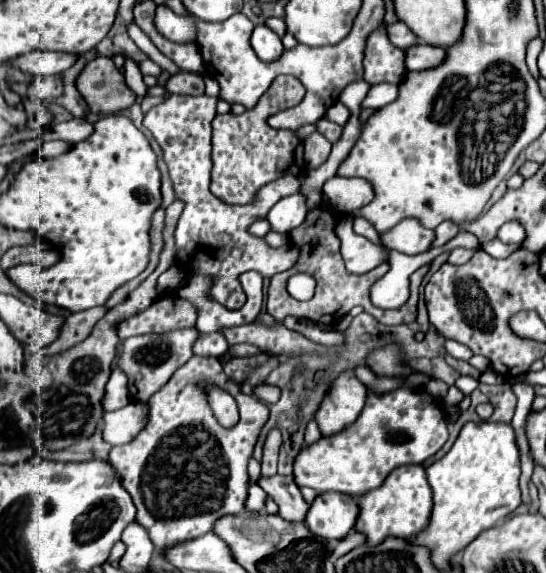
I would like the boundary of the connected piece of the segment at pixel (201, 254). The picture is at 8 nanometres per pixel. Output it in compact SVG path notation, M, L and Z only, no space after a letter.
M179 72L175 76L169 78L167 82L167 90L171 92L161 104L153 106L145 118L143 118L143 126L153 134L153 138L157 140L157 144L163 150L163 160L167 164L169 170L169 178L173 182L173 192L175 198L181 200L185 204L177 228L175 228L175 248L177 248L177 264L185 268L185 272L201 272L201 274L209 274L213 278L213 286L211 286L211 298L217 300L219 304L223 304L229 310L237 310L245 304L245 292L239 284L239 276L247 270L253 270L257 266L277 266L275 260L269 254L269 244L263 242L263 238L257 238L253 234L249 234L249 226L257 220L266 218L267 213L281 198L295 194L301 188L301 182L297 176L281 176L279 180L273 180L269 184L265 184L259 190L259 196L249 204L243 206L229 206L223 204L221 200L217 200L211 192L209 192L209 174L211 174L211 158L209 158L209 144L211 144L211 120L215 118L215 106L217 106L217 98L205 96L205 80L199 74L193 72Z

